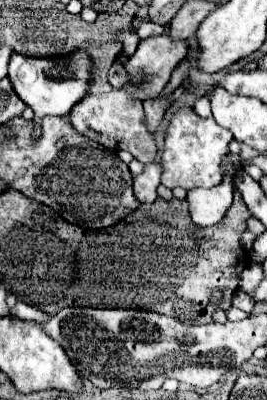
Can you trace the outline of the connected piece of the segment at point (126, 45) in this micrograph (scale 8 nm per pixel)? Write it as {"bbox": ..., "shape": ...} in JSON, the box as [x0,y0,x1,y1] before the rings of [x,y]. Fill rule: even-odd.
{"bbox":[119,29,140,57],"shape":[[[127,29],[127,31],[119,33],[119,39],[121,39],[121,45],[123,45],[123,53],[125,53],[127,57],[129,57],[131,53],[135,53],[140,43],[140,38],[135,29]]]}

